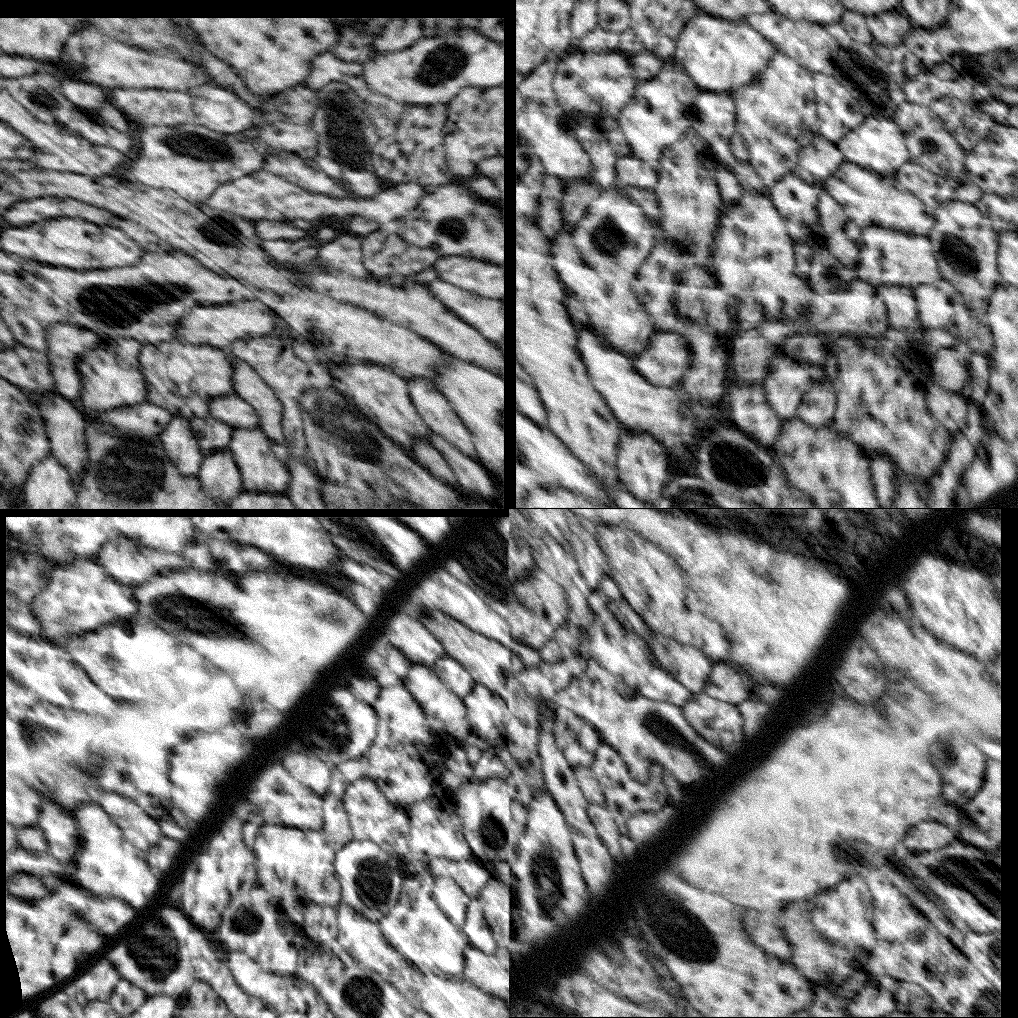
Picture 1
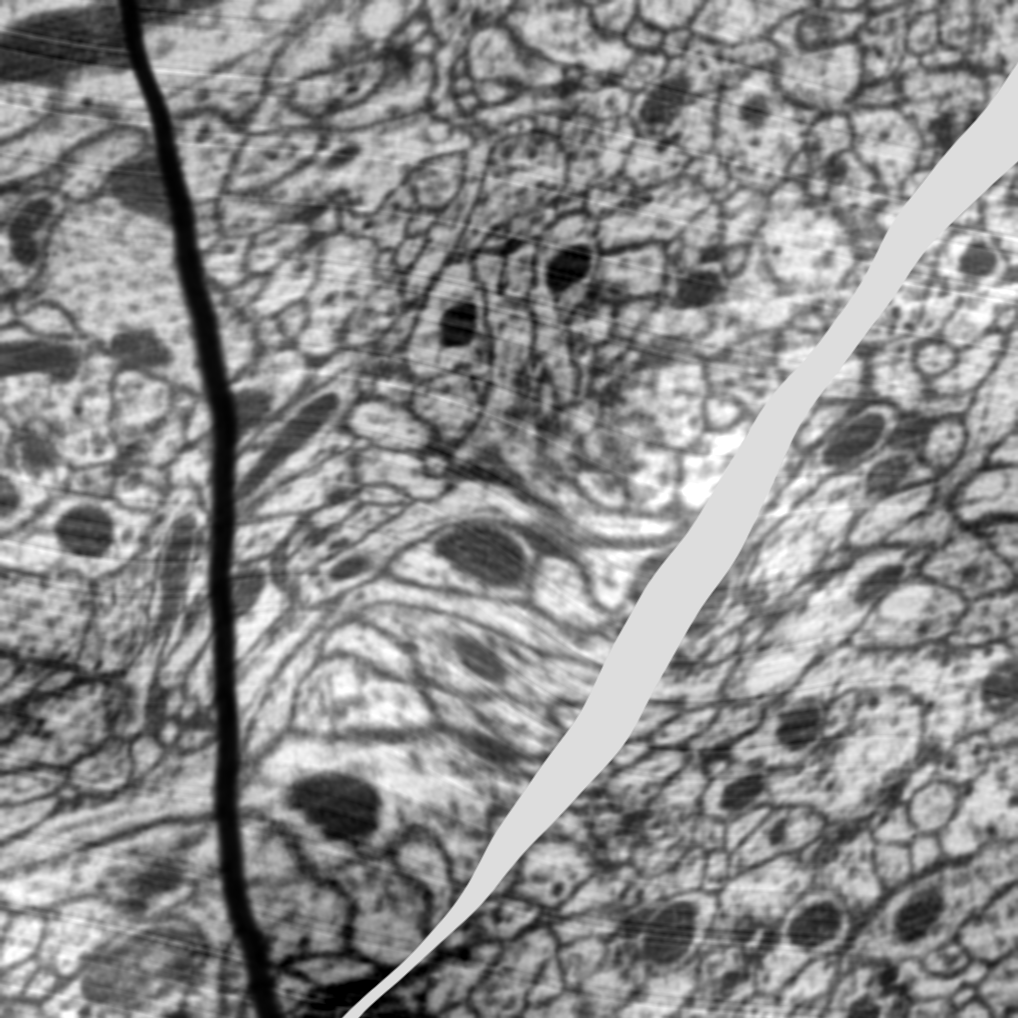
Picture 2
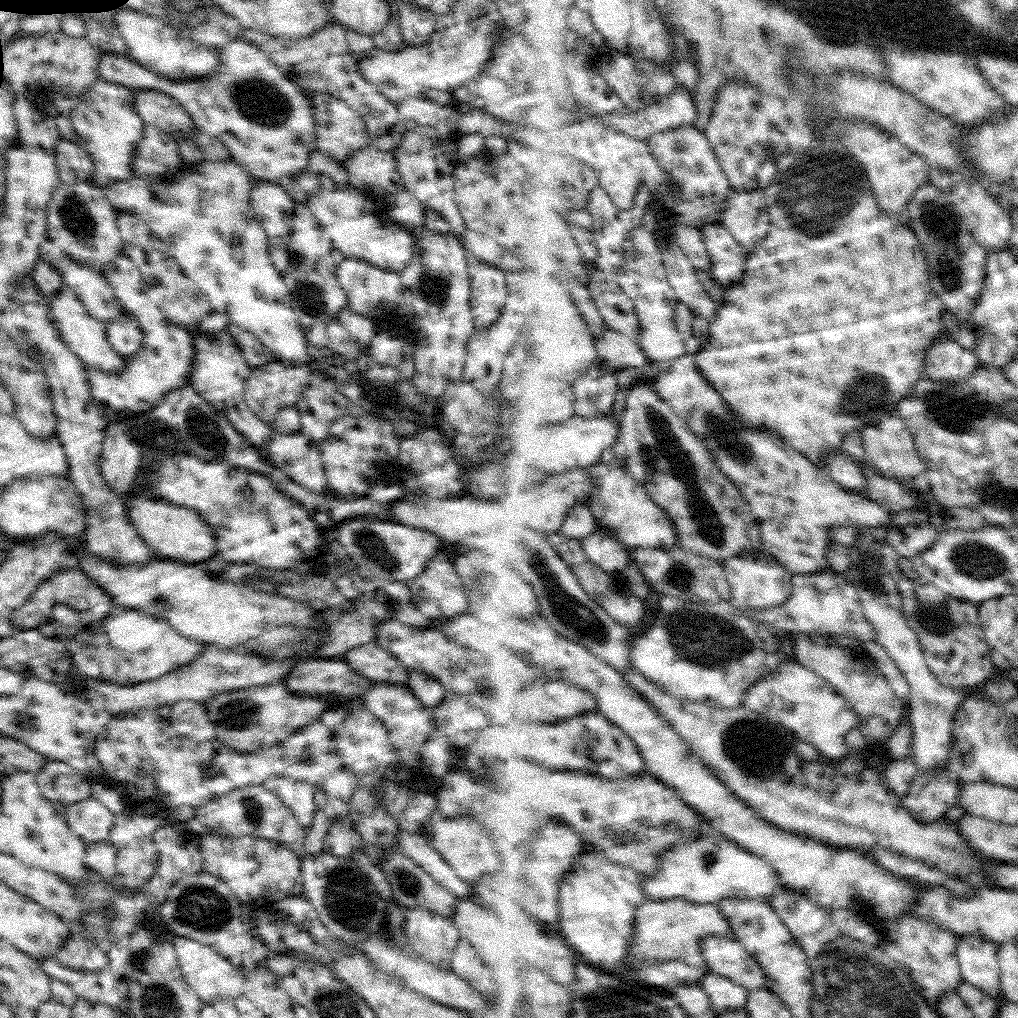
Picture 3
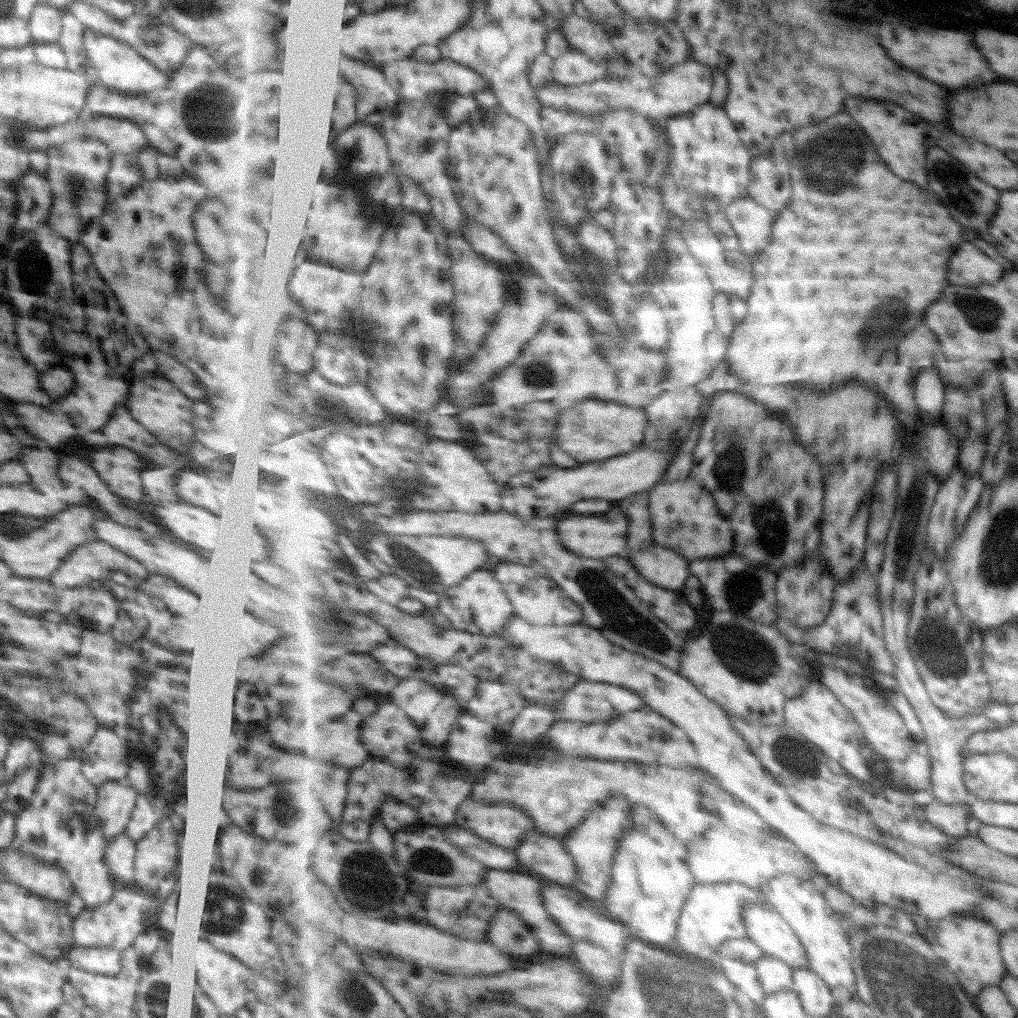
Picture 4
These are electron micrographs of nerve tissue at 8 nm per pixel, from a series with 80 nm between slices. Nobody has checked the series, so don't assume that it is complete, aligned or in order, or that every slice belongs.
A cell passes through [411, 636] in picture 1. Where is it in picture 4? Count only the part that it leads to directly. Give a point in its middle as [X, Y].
[398, 660]

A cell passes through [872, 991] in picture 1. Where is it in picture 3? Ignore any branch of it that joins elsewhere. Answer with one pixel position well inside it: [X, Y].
[907, 541]

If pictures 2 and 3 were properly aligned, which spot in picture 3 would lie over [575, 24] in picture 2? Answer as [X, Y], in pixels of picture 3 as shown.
[455, 42]

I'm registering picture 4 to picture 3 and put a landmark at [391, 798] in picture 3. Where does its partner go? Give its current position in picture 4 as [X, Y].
[422, 787]

